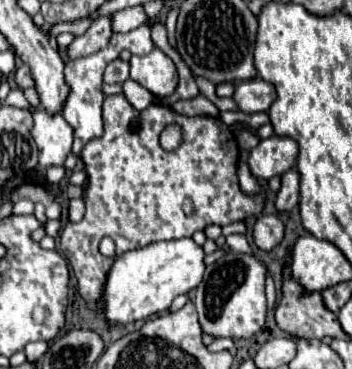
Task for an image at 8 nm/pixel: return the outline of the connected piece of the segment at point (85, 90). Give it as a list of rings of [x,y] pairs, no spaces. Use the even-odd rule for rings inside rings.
[[[137,27],[125,35],[113,35],[109,45],[89,57],[81,57],[81,59],[73,59],[73,61],[67,61],[65,65],[65,79],[71,87],[71,95],[63,107],[63,117],[65,121],[73,127],[73,155],[75,157],[81,157],[81,149],[83,145],[91,139],[91,137],[97,137],[101,135],[103,131],[103,121],[101,121],[101,103],[105,99],[103,91],[101,91],[101,85],[103,85],[103,71],[105,67],[119,57],[119,53],[123,49],[129,49],[133,55],[147,55],[149,51],[153,51],[153,41],[151,41],[151,33],[149,33],[149,27]]]

